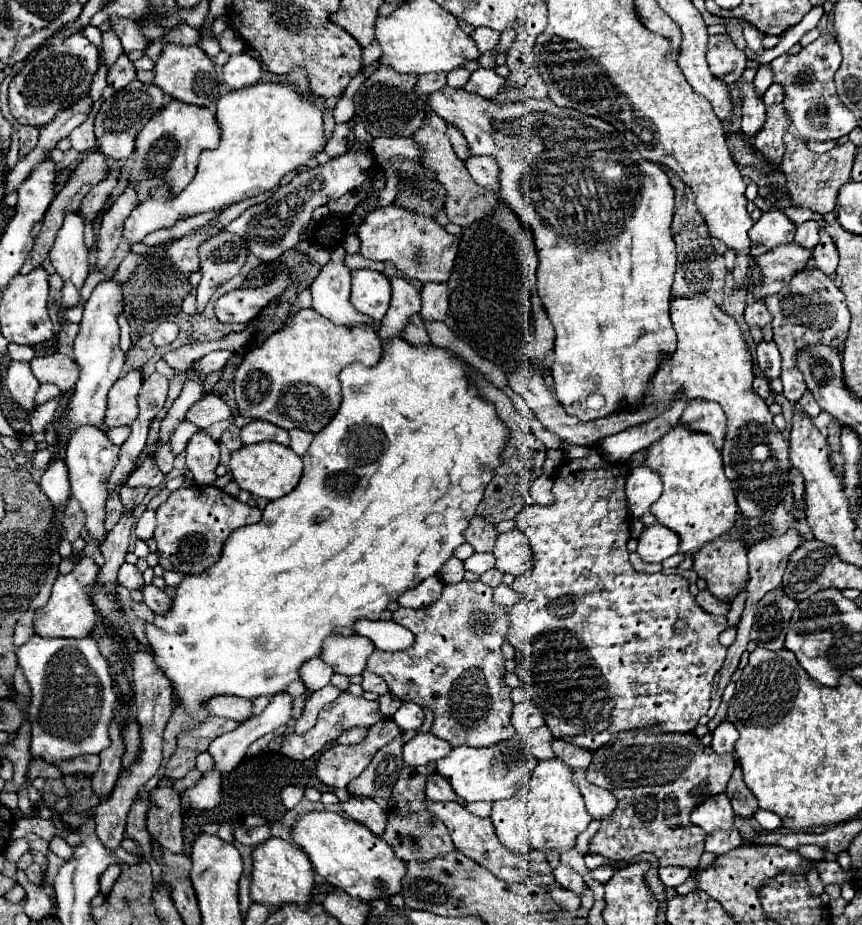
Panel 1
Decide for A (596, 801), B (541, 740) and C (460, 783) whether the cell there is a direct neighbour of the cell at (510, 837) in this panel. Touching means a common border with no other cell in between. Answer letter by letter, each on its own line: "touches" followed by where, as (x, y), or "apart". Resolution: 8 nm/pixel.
A: touches (581, 796)
B: touches (545, 760)
C: touches (520, 787)

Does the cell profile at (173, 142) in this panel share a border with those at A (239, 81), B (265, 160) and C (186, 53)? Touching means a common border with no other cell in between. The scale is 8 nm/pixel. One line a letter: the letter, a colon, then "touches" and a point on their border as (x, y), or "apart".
A: apart
B: touches (196, 167)
C: touches (192, 104)

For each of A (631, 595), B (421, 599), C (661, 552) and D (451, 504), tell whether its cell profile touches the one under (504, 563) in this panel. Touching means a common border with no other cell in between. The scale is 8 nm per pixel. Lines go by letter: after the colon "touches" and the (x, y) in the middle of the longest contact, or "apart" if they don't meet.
A: touches (529, 543)
B: apart
C: apart
D: apart

